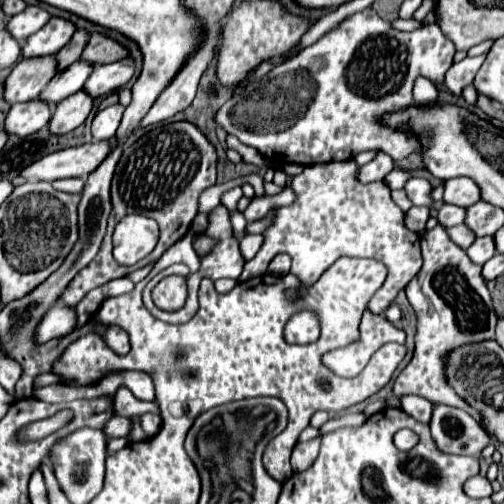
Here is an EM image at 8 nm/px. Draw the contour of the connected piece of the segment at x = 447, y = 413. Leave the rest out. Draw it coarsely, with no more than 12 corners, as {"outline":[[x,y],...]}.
{"outline":[[437,405],[431,435],[455,455],[481,455],[489,435],[465,411]]}

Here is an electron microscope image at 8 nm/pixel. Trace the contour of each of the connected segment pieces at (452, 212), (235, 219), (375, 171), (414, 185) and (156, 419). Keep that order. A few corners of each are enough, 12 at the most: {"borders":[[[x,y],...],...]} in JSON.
{"borders":[[[443,205],[437,215],[443,227],[461,225],[465,209],[457,205]],[[241,211],[231,213],[231,225],[237,237],[247,235],[245,217]],[[379,151],[359,169],[361,183],[383,181],[393,159]],[[413,177],[405,191],[413,205],[431,207],[433,187],[427,179]],[[141,415],[141,427],[149,437],[161,429],[161,417]]]}

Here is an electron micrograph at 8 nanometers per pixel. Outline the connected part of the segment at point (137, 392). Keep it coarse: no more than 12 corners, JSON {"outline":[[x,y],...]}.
{"outline":[[130,370],[130,391],[139,400],[151,401],[153,379]]}

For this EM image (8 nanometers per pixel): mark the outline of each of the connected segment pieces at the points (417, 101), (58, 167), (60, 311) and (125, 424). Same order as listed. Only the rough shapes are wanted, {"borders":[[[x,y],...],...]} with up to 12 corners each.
{"borders":[[[419,77],[413,87],[413,105],[425,107],[439,101],[437,87]],[[107,141],[51,153],[21,177],[84,181],[107,157]],[[57,303],[37,327],[37,343],[71,333],[73,307]],[[113,417],[105,425],[107,437],[129,437],[129,417]]]}

